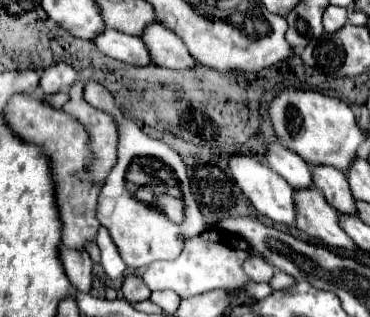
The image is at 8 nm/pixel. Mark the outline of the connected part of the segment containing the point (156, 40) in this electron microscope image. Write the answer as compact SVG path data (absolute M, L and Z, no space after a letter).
M161 23L149 25L141 41L145 41L145 47L149 49L149 57L155 65L169 69L187 69L197 65L197 61L189 55L183 41L173 31L165 29Z

